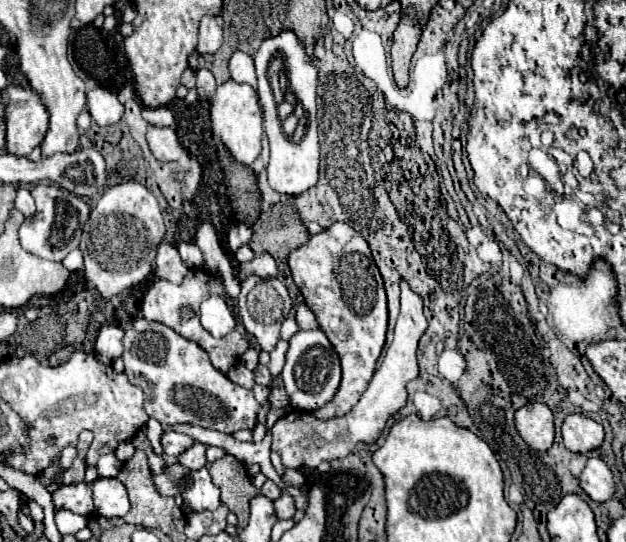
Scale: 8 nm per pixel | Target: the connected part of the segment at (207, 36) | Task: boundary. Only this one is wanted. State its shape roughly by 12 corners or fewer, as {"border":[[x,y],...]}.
{"border":[[204,16],[198,32],[198,54],[214,54],[222,46],[218,20]]}

